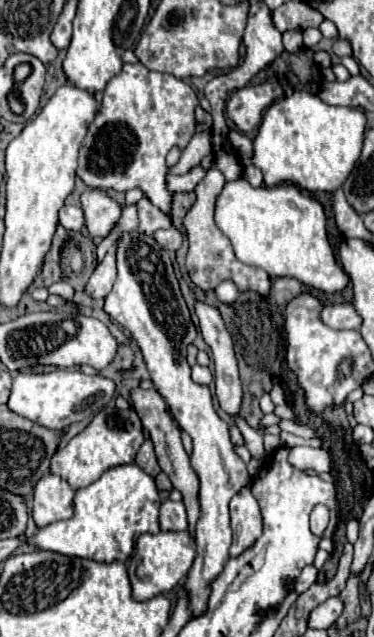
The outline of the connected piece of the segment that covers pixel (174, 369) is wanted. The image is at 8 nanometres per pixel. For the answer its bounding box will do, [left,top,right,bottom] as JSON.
[104,234,252,618]

